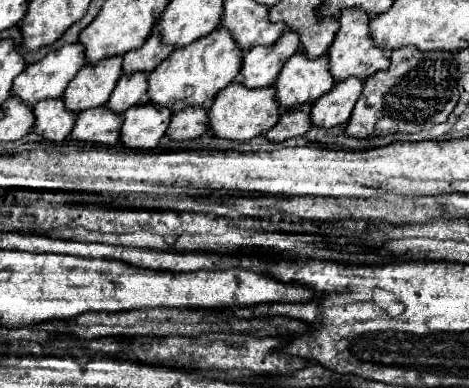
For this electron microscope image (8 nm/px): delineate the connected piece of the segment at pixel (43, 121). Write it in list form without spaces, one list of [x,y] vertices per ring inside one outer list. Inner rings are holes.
[[[61,98],[37,102],[37,106],[33,106],[33,114],[35,114],[33,132],[51,142],[63,142],[69,136],[77,118],[73,112],[65,110]]]

